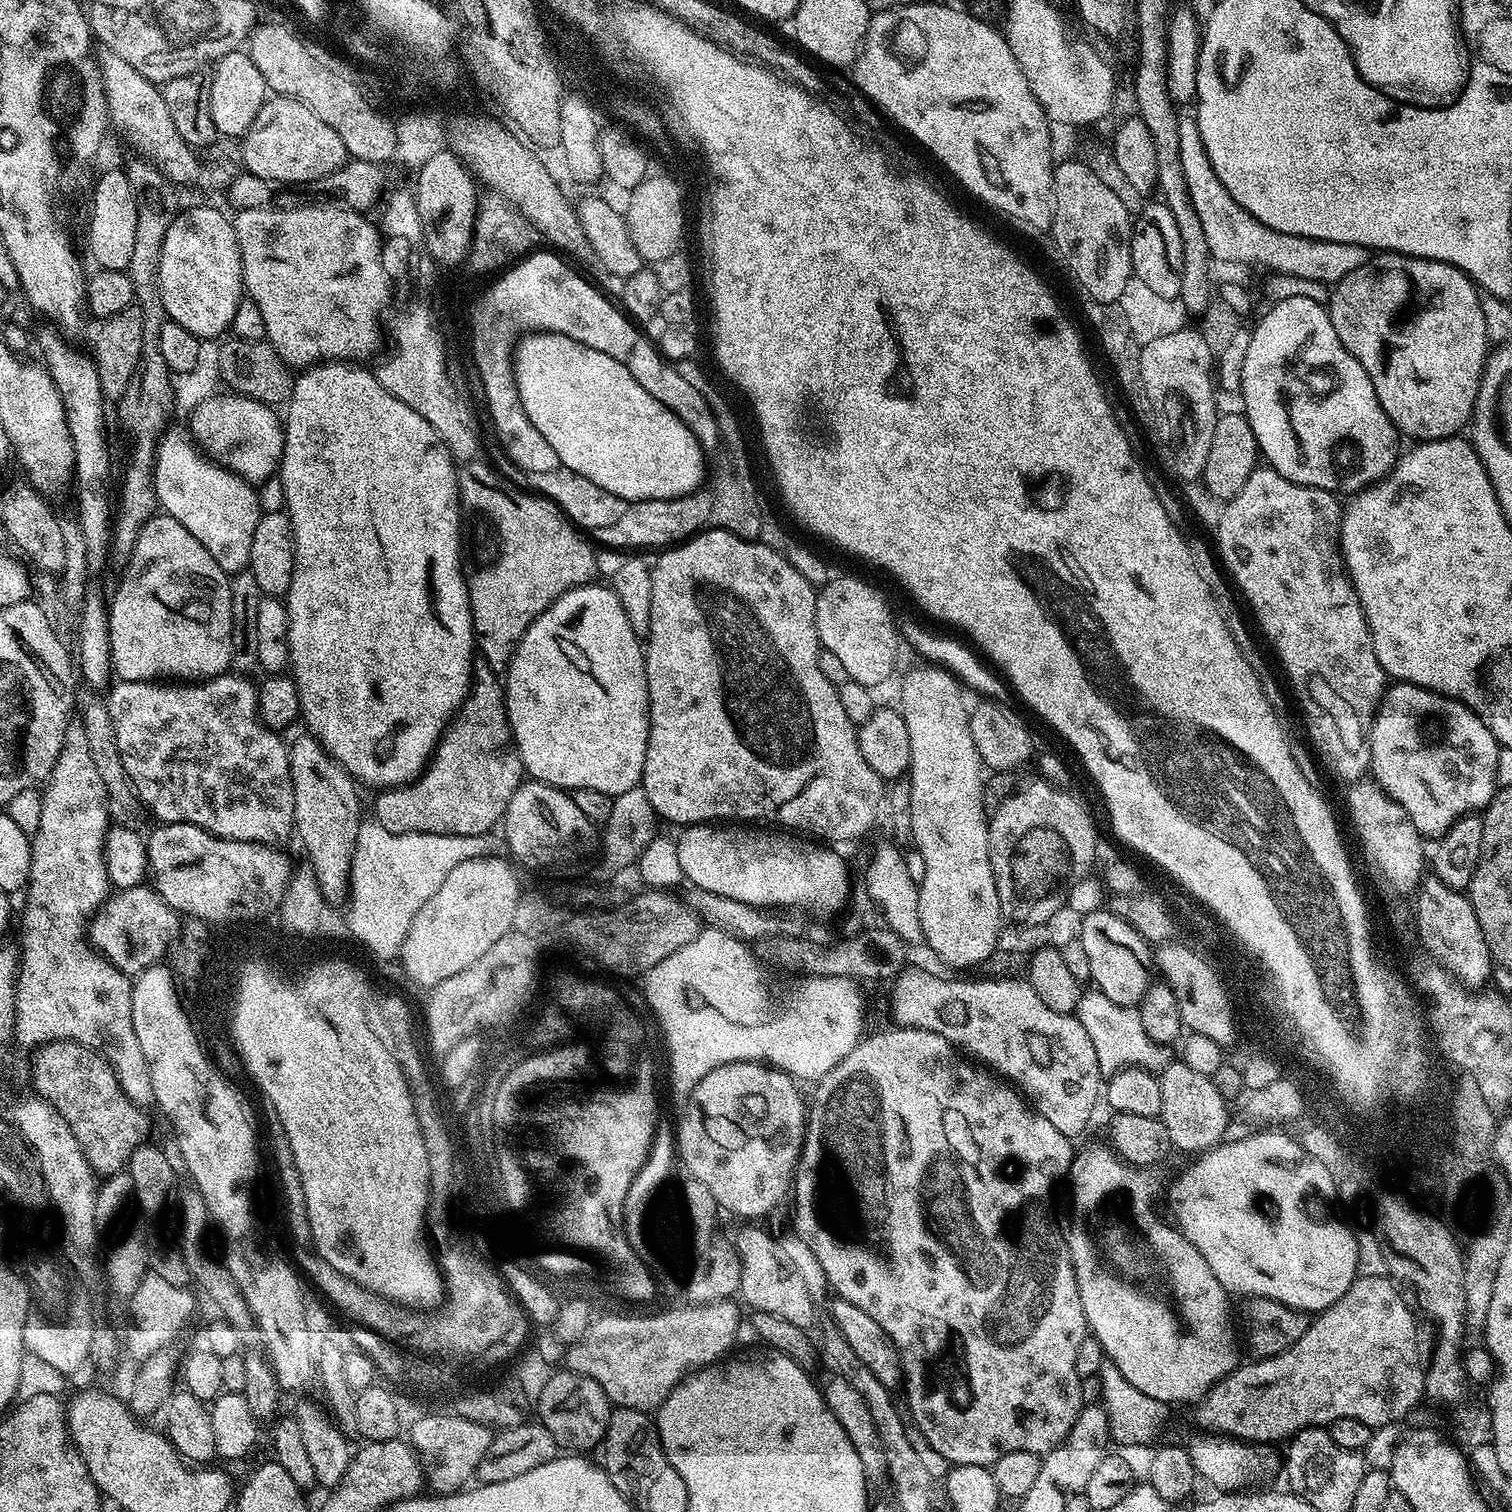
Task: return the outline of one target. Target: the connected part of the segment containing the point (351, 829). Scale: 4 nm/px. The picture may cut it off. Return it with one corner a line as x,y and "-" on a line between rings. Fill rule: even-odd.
303,735
288,744
288,765
294,786
294,814
292,815
294,832
297,837
300,835
300,840
304,843
305,850
308,851
309,861
307,860
307,863
310,865
312,873
318,878
318,886
322,890
325,901
343,901
348,895
348,875
358,830
362,823
360,796
356,793
358,784
353,780
352,775
320,745
315,736

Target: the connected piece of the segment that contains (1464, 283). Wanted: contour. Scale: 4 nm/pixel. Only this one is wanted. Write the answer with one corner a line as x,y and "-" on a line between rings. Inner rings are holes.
1383,252
1373,255
1372,260
1361,266
1353,273
1346,274
1337,281
1331,289
1331,296
1327,302
1328,317
1334,322
1334,330
1338,338
1342,338
1342,346
1362,362
1362,370
1370,374
1370,382
1374,382
1374,394
1378,394
1378,402
1382,410
1386,410
1386,418
1396,427
1401,437
1409,436
1412,442
1427,442
1430,440
1445,440
1451,436
1460,436
1469,427
1474,410
1474,402
1478,398
1478,390
1482,382
1484,364
1488,361
1490,341
1486,332
1486,321
1483,318
1481,306
1481,293
1477,284
1468,273
1454,264
1438,262
1437,260
1419,260
1417,256
1404,256
1400,252

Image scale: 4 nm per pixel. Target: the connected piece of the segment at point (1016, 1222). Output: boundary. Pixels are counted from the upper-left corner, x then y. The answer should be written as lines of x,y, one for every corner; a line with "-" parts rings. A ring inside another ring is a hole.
896,1026
891,1030
893,1032
865,1035
854,1050
850,1050
850,1054
846,1054
846,1058
842,1058
842,1062
838,1062
838,1066
834,1066
834,1070
815,1085
816,1097
810,1100
806,1112
804,1149
800,1152
790,1193
791,1199
796,1199
791,1227
817,1255
829,1289
839,1299
854,1302
858,1310
866,1310
866,1314
886,1330
896,1345
896,1353
900,1356
902,1392
908,1395
911,1423
926,1436
930,1446
948,1460
949,1465
990,1466
1010,1450
1046,1453
1057,1448
1066,1434
1070,1434
1070,1426
1074,1426
1085,1403
1080,1393
1082,1381
1078,1370
1074,1370
1074,1361
1078,1346
1082,1346
1084,1337
1089,1335
1088,1323
1082,1310
1068,1243
1048,1213
1052,1183
1063,1181
1072,1167
1073,1141
1051,1122
1046,1122
1046,1118
1042,1118
1042,1114
1038,1114
1013,1085
979,1067
971,1068
967,1064
969,1061
946,1038
921,1028
-
930,1238
938,1250
944,1250
942,1258
934,1256
934,1260
930,1260
-
918,1252
926,1262
916,1264

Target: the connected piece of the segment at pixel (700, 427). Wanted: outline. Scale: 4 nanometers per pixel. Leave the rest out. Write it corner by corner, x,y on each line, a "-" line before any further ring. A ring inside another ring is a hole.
644,338
637,339
632,353
628,357
628,365
635,381
652,398
656,398
658,402
670,409
687,425
701,448
708,452
717,448
719,442
717,422
712,410
710,410
710,406
708,406
708,402
704,400
704,396
698,390
695,390
693,386
689,385
678,375
675,365
664,360
659,349
653,343
651,345
644,341

